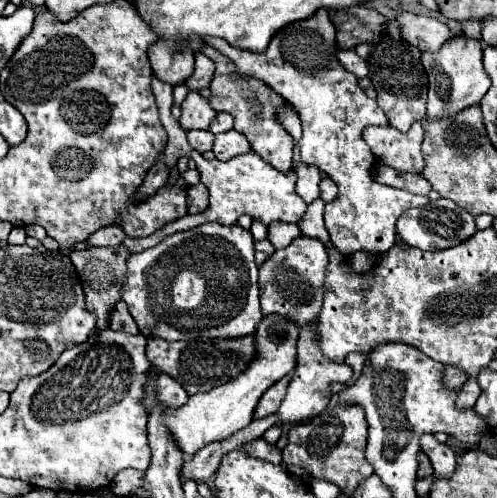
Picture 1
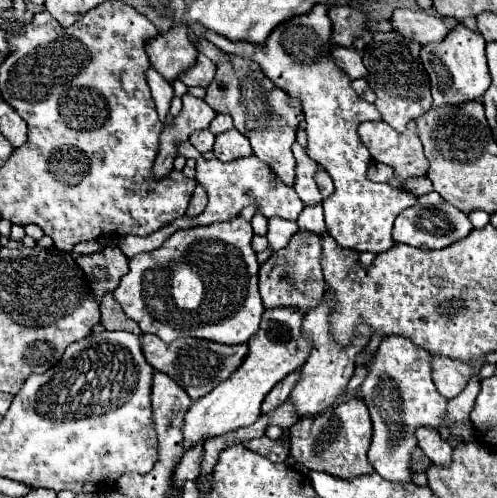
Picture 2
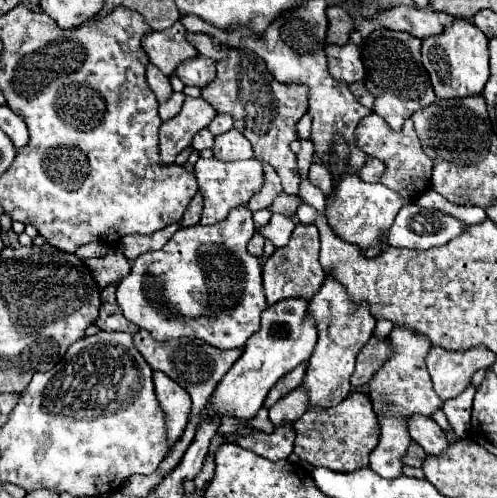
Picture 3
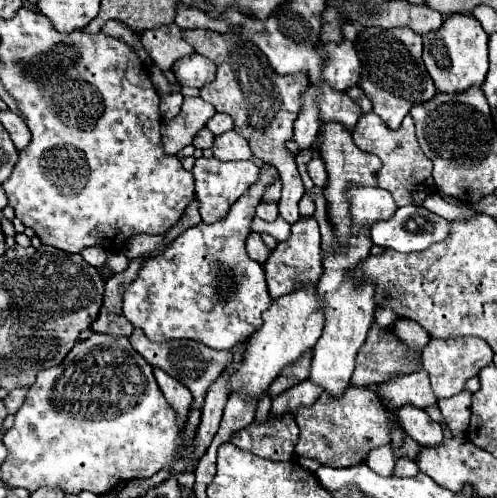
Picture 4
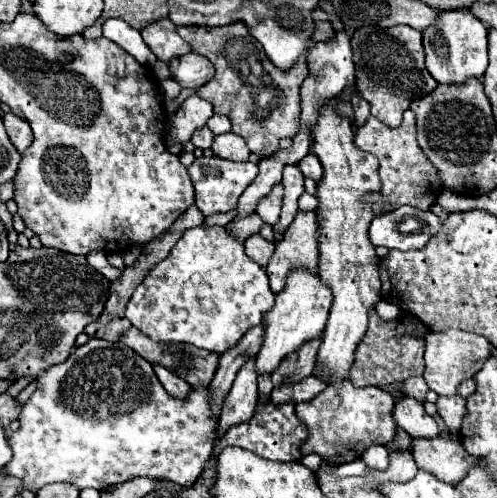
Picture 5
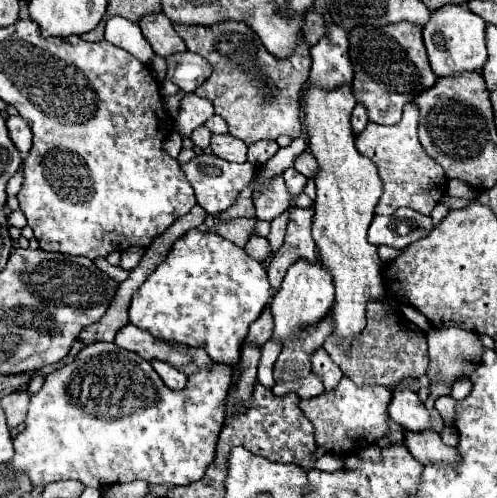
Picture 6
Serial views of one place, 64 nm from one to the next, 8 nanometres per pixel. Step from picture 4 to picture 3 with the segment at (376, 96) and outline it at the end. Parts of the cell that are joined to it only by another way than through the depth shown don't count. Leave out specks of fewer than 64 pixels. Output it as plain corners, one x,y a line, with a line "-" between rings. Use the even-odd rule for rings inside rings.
374,30
362,44
362,60
366,62
364,84
376,98
374,112
380,114
396,132
402,130
404,120
408,120
414,112
428,108
428,104
436,100
432,84
420,62
420,44
422,42
414,36
394,30

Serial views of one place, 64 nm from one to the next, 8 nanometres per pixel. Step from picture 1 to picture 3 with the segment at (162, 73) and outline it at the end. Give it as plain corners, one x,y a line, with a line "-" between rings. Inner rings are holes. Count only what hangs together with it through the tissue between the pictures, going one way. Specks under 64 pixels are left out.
176,22
168,30
146,34
142,48
148,54
150,62
158,66
166,76
172,76
180,62
198,56
196,48
186,40
186,28
180,22

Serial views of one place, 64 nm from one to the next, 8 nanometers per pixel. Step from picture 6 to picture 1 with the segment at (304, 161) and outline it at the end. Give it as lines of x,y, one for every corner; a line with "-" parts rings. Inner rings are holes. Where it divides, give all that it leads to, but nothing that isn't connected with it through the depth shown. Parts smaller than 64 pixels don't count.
330,178
322,180
322,184
320,184
320,198
324,202
332,202
332,200
338,198
338,186

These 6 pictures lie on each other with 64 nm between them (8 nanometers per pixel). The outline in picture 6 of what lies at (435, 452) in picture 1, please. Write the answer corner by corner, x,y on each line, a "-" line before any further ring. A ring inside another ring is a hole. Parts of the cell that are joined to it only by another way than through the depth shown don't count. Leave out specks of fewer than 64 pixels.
400,386
394,390
392,396
392,404
388,406
390,418
394,422
398,422
402,428
410,430
410,432
424,432
430,430
430,414
424,408
422,400
418,398
416,392

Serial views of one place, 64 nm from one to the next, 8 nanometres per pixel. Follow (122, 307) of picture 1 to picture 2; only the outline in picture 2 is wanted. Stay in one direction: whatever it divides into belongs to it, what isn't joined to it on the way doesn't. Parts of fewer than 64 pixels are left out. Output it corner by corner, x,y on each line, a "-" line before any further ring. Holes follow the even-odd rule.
106,294
106,296
102,298
100,310
102,310
102,320
100,320
100,324
102,324
106,330
126,330
126,332
140,334
138,324
124,314
122,306
118,304
118,300
116,300
112,294

